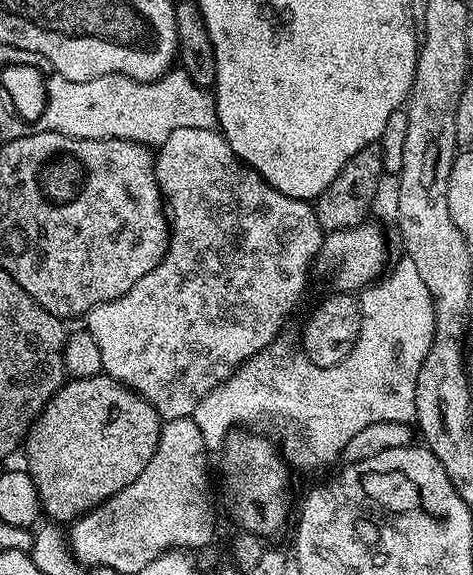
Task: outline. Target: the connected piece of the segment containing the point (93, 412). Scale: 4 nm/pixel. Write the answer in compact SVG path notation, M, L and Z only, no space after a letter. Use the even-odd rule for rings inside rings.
M100 374L81 378L71 378L55 391L53 398L31 423L27 432L27 464L25 470L31 475L39 495L42 511L52 516L55 522L74 522L99 504L113 498L125 486L137 482L137 474L149 466L153 450L157 450L159 435L163 433L164 421L154 406L144 396L139 396L132 388L126 388L113 377Z

